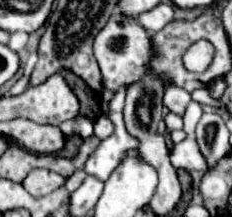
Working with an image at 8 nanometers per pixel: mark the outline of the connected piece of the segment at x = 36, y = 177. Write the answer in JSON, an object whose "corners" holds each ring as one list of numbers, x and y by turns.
{"corners":[[45,168,31,170,23,180,23,188,33,196,45,196,63,184,65,184,65,178,61,174]]}

